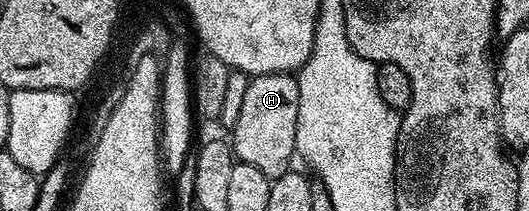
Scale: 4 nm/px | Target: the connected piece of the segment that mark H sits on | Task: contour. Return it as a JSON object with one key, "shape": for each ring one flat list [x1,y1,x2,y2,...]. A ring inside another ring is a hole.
{"shape":[[256,74,245,88,240,115,233,127,235,135,229,138,233,154,238,161,253,164,257,172,269,179,276,179,292,169,291,158,295,153,295,129,297,128,297,96,299,80,290,74]]}

